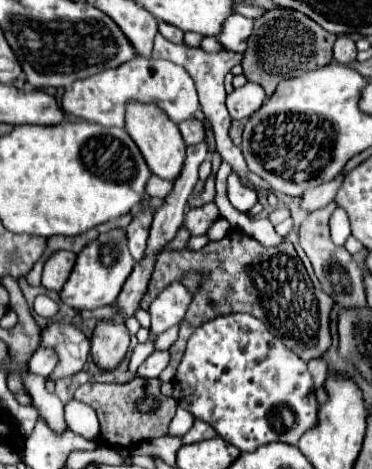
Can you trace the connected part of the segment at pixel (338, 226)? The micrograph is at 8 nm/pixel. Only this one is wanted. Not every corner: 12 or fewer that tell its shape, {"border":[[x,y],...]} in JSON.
{"border":[[344,209],[330,217],[332,241],[344,247],[350,225]]}

